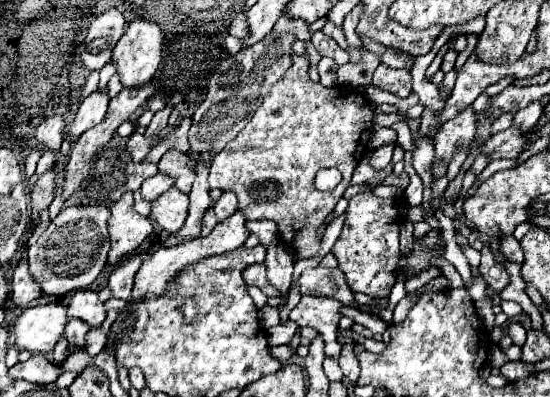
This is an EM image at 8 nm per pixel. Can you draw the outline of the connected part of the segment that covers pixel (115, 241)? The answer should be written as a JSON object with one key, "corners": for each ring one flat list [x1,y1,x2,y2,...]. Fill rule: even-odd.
{"corners":[[132,193,122,195,118,203,110,205,112,217,108,219,108,231,110,231,110,253,108,253,108,265,118,265,124,257,132,255,154,231,148,217,142,217,134,209,134,197]]}

